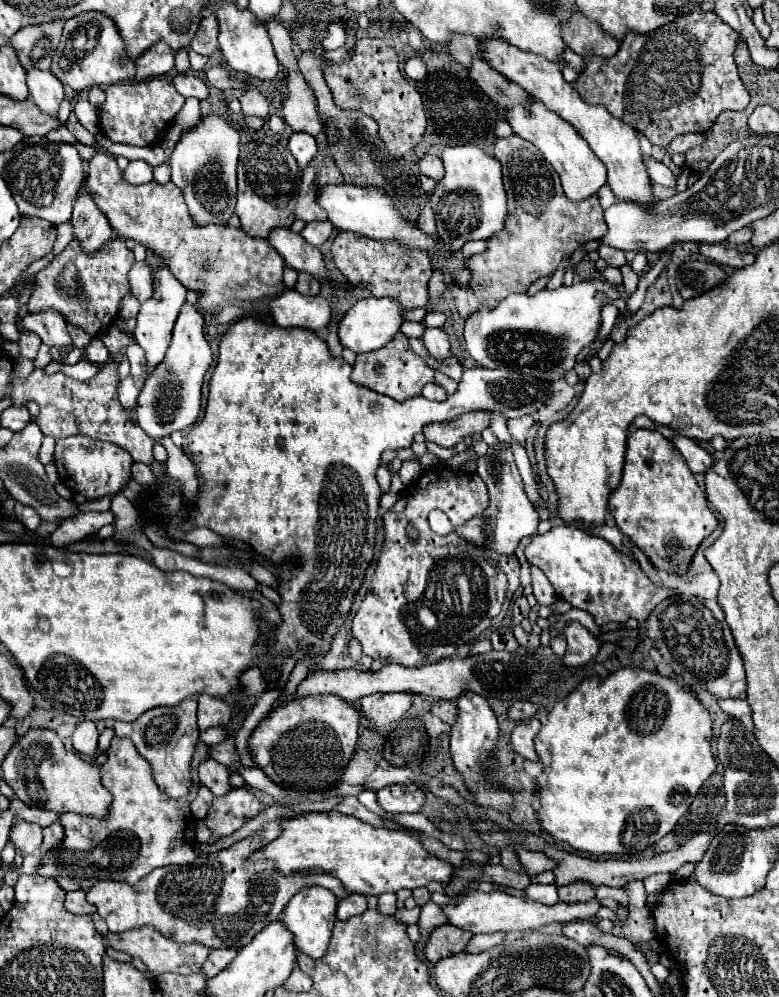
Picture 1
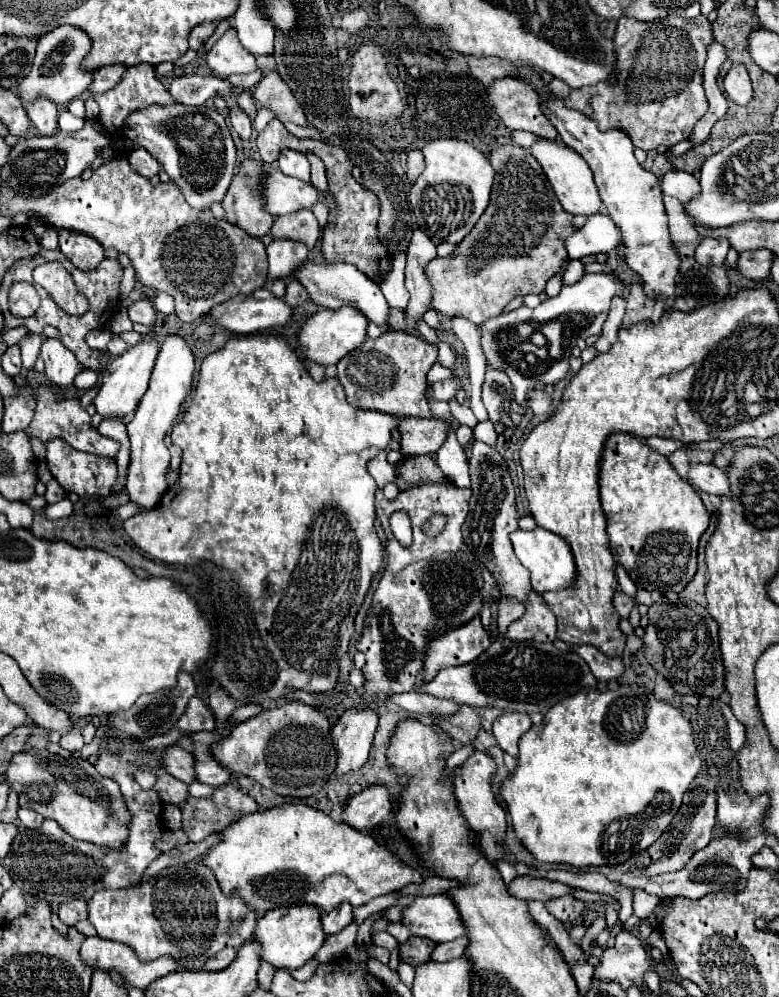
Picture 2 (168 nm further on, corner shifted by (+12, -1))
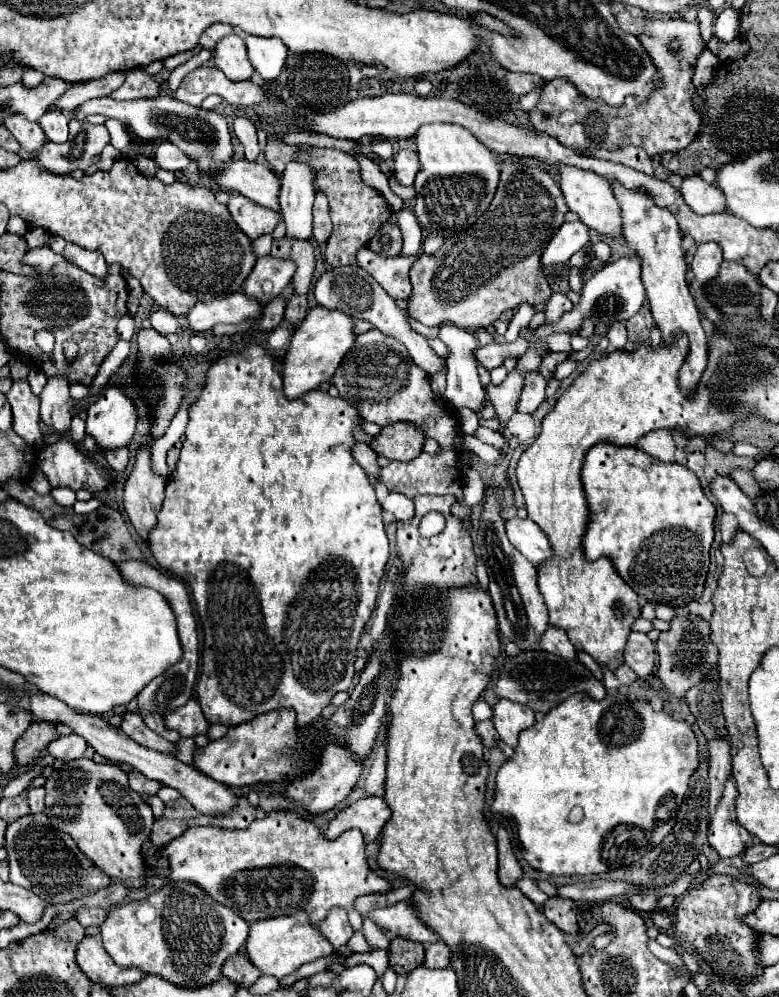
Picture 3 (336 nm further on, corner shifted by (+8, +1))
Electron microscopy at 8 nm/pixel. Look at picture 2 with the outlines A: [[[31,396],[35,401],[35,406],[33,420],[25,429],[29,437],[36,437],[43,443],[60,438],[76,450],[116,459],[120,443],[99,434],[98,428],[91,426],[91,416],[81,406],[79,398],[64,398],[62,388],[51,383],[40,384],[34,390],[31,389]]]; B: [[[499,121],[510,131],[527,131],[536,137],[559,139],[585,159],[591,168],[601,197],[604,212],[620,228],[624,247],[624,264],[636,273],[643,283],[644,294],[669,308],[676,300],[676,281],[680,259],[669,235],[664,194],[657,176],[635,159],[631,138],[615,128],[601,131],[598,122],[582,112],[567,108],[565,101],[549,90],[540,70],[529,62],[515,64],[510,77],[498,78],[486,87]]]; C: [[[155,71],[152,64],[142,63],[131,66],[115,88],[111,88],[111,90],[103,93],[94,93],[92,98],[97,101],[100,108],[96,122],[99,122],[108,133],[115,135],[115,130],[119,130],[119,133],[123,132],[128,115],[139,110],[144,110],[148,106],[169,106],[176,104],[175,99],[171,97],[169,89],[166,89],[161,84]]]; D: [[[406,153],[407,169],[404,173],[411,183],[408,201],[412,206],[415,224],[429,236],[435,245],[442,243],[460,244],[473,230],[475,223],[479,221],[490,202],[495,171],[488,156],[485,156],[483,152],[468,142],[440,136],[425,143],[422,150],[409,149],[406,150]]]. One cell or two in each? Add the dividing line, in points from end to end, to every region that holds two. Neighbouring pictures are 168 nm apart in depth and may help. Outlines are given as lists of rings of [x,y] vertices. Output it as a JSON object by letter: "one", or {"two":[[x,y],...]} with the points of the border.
{"A":"one","B":{"two":[[511,76],[524,81],[537,94],[539,106],[556,130],[559,138]]},"C":"one","D":{"two":[[422,150],[424,158],[423,169],[411,184]]}}

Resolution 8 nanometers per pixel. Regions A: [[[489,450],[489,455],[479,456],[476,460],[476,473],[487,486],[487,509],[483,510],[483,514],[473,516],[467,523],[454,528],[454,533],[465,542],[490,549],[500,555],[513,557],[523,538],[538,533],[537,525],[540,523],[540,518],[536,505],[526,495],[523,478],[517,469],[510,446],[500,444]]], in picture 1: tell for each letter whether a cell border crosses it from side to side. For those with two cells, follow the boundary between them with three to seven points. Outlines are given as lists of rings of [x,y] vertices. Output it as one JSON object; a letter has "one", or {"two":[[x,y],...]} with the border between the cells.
{"A":"one"}

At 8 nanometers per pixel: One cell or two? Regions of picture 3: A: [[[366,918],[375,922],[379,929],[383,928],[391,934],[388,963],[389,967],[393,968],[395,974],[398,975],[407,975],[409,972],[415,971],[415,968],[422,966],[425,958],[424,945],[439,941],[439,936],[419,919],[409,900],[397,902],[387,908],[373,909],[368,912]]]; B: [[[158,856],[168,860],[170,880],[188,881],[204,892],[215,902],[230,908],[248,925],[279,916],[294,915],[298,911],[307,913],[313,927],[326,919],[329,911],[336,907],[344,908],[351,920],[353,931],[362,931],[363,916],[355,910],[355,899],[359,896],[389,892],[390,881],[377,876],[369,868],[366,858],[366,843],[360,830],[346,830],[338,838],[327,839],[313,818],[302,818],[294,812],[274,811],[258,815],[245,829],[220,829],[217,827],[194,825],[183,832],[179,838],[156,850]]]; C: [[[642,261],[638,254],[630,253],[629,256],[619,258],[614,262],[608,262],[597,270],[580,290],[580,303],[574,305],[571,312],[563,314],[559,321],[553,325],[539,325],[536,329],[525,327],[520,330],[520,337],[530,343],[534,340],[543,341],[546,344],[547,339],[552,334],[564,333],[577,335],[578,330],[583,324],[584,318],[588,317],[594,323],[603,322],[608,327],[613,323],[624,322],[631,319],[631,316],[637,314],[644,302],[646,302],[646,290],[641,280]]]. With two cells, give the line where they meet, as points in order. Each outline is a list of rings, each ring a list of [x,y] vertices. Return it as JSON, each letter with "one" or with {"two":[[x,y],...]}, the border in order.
{"A":{"two":[[391,936],[405,937],[423,945]]},"B":"one","C":"one"}

